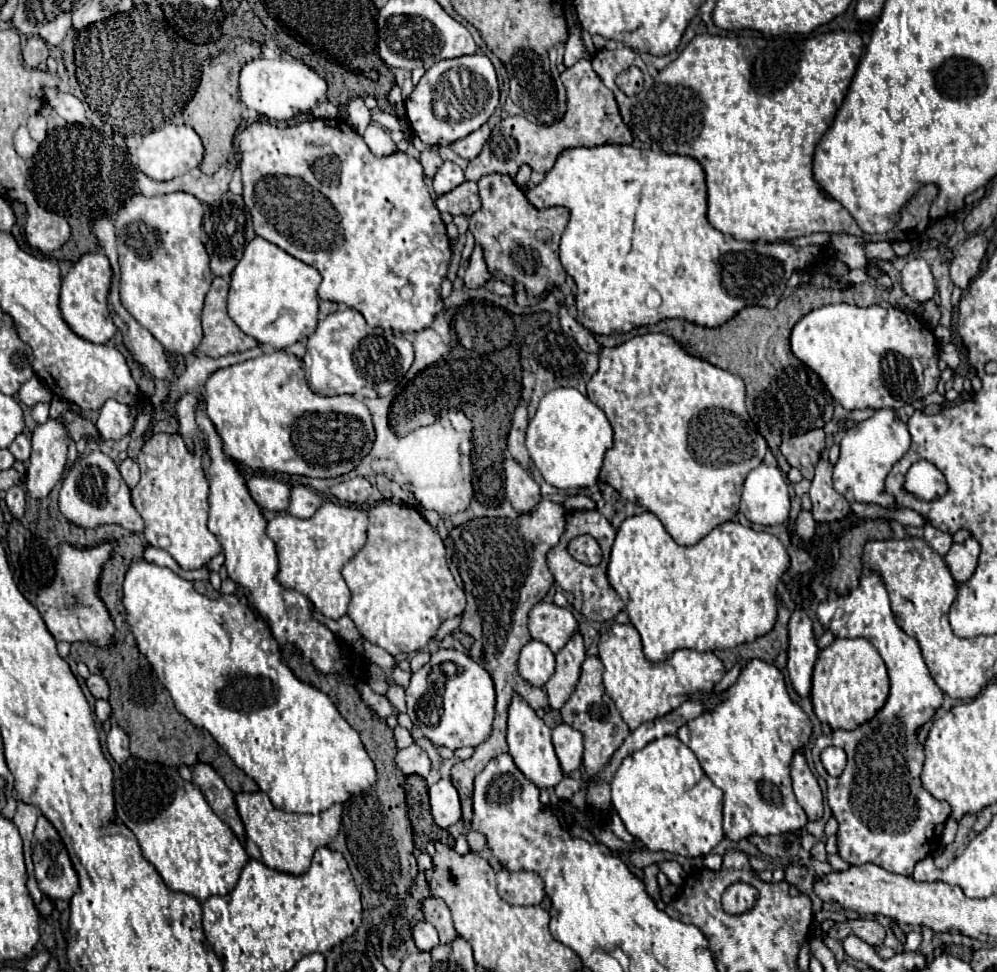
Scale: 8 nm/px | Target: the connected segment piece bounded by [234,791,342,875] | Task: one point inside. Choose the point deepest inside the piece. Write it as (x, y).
(283, 841)

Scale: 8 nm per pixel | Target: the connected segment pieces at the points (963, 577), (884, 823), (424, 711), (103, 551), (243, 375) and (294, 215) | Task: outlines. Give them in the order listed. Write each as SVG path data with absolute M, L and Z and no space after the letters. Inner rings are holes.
M968 537L962 543L954 543L952 549L946 553L946 563L950 567L952 577L958 583L964 583L972 577L976 565L978 565L978 557L980 557L980 545L974 537Z
M868 571L868 575L864 575L860 579L860 585L856 589L852 589L848 595L832 595L826 601L820 601L816 613L818 613L820 623L824 627L828 627L834 633L834 637L868 639L878 649L880 657L884 659L884 663L888 667L888 677L890 677L888 701L870 721L862 723L860 727L856 727L852 731L834 729L828 735L820 735L812 747L814 767L828 785L828 803L830 803L832 815L836 817L836 821L840 825L840 829L838 829L840 857L844 861L848 861L850 865L874 863L874 865L882 865L882 869L886 869L890 873L910 877L914 871L914 865L938 849L944 823L950 815L950 805L946 801L940 803L938 799L934 799L922 787L922 781L920 781L920 773L922 773L922 765L924 765L926 757L924 757L924 747L918 743L918 729L926 721L930 721L934 717L936 709L942 705L942 691L936 685L936 681L932 679L932 675L922 659L922 651L920 651L916 639L906 635L896 625L892 609L890 609L886 585L878 573ZM828 745L842 747L848 753L848 765L840 777L830 777L820 763L820 751Z
M438 649L420 671L412 673L410 685L406 687L406 705L412 723L434 745L448 749L476 747L490 735L494 719L494 683L488 671L466 653Z
M112 543L98 545L92 549L74 549L72 545L60 545L60 561L56 569L56 577L50 587L38 593L36 607L56 641L90 641L100 647L110 645L110 637L114 631L112 619L104 607L104 603L96 595L96 581L100 575L100 565L110 557Z
M286 351L266 353L214 371L204 383L204 403L206 415L222 439L224 453L252 469L322 479L338 477L352 471L374 443L372 419L366 405L352 395L314 395L306 383L306 377L302 377L302 361Z
M314 119L314 121L294 125L294 127L284 127L284 129L270 125L268 121L254 121L254 123L246 125L242 131L238 131L236 139L238 139L238 153L240 153L242 185L244 185L242 197L244 197L244 203L250 211L250 215L252 215L256 235L278 245L282 251L304 261L306 265L316 267L322 275L322 287L324 287L324 289L318 289L320 299L344 303L346 307L356 309L358 313L364 315L364 319L372 327L392 329L392 331L400 331L400 333L420 331L420 329L430 327L436 313L442 309L440 283L446 277L452 251L450 251L450 241L446 235L446 225L442 223L440 213L438 213L438 209L436 209L436 205L434 205L434 201L432 201L432 197L424 185L424 173L422 173L420 161L416 161L414 157L408 157L402 151L396 151L390 157L374 157L374 153L370 153L364 139L342 119L330 119L330 121Z

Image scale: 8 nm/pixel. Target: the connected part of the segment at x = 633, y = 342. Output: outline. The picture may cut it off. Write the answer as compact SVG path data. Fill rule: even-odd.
M646 333L642 337L632 337L630 341L614 347L614 349L602 349L600 351L600 369L588 383L588 399L592 403L596 403L606 413L606 417L612 423L612 429L614 429L614 445L606 453L606 459L604 459L604 465L602 465L602 471L600 471L600 481L614 487L620 493L622 499L632 501L632 503L644 507L646 511L654 513L662 521L664 529L674 537L674 541L678 541L678 545L684 545L684 547L696 545L714 527L736 519L736 513L738 513L738 507L740 507L742 483L744 483L748 471L762 463L764 453L768 449L764 437L758 433L756 425L752 423L752 419L746 411L746 385L738 375L734 375L730 371L724 371L720 367L714 367L712 363L708 363L708 361L704 361L696 355L686 353L682 349L682 345L666 333Z

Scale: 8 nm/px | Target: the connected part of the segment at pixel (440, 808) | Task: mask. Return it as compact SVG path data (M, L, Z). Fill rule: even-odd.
M440 779L438 783L430 785L430 805L432 817L438 827L448 829L462 819L462 805L456 787L450 779Z

